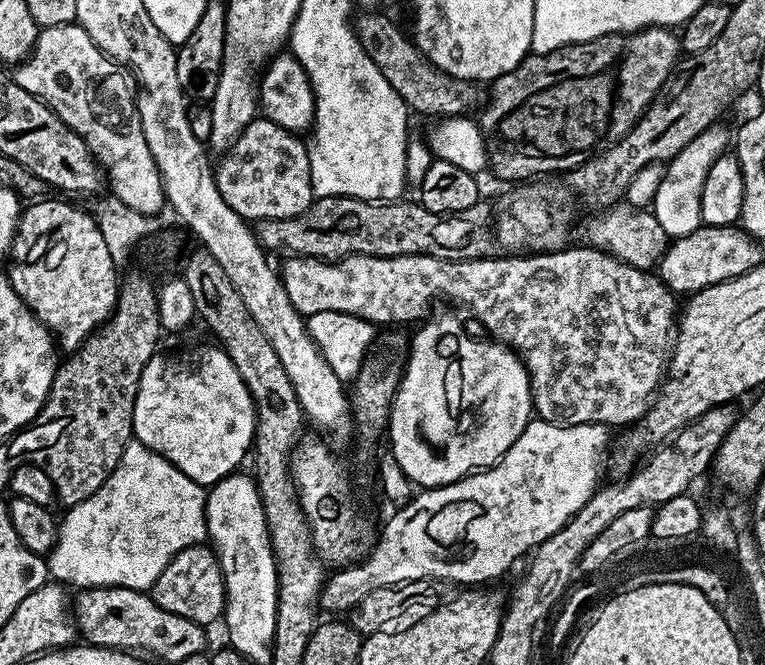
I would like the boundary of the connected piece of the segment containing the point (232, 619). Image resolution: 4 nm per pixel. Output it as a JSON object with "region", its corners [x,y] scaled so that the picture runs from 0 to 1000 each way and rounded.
{"region":[[[328,714],[292,716],[271,735],[271,811],[282,832],[293,865],[293,923],[299,964],[345,962],[354,965],[361,952],[361,835],[350,808],[350,786],[340,738]]]}

